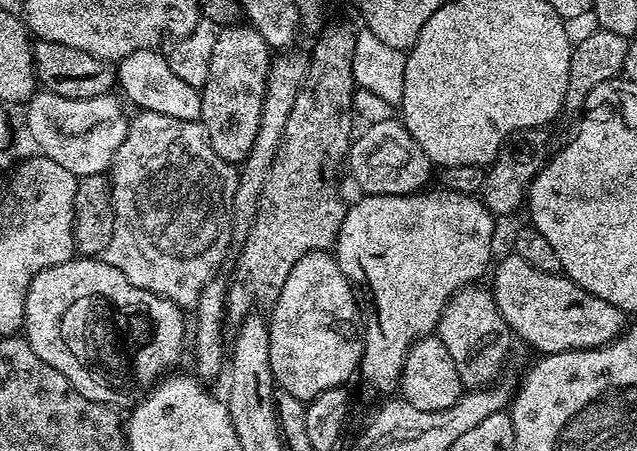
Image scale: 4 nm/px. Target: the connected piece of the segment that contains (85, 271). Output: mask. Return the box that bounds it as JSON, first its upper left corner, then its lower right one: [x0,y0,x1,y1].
[22,257,185,409]

